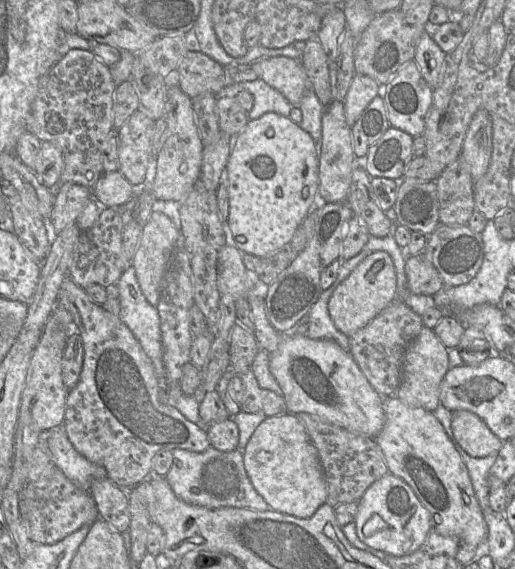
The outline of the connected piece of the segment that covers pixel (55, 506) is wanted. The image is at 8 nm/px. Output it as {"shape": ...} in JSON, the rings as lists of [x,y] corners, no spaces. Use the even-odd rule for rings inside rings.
{"shape":[[[51,461],[48,474],[28,480],[22,489],[19,509],[31,540],[39,544],[55,544],[84,526],[91,526],[99,519],[96,503],[87,492],[69,480]]]}

